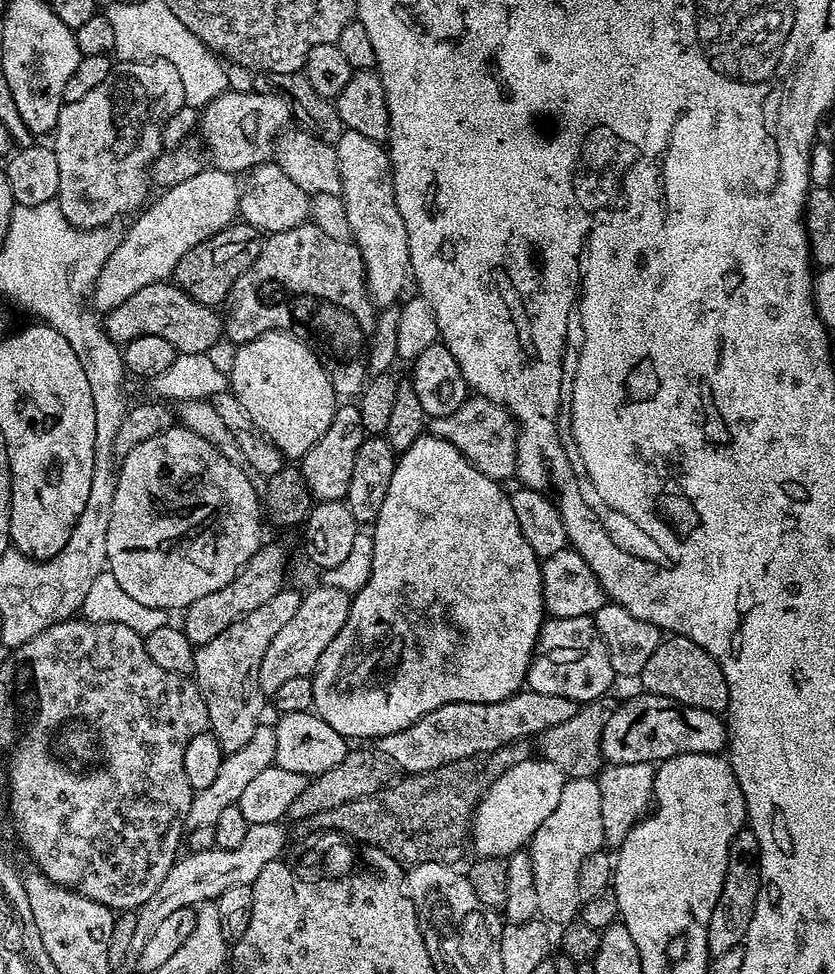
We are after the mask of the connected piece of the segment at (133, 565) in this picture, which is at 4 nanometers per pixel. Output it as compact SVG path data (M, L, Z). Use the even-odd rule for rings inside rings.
M173 426L164 432L159 432L156 436L146 438L130 454L126 454L119 461L118 475L116 478L116 489L114 490L114 510L110 514L110 530L106 534L106 558L108 559L107 571L118 578L118 586L134 598L134 602L142 602L142 606L158 607L165 610L183 610L192 604L202 594L214 594L214 590L222 590L226 582L230 582L250 562L250 558L255 554L262 543L260 537L260 518L262 520L262 500L258 495L258 488L252 485L253 477L241 465L230 462L206 438L194 434L189 428L183 426Z

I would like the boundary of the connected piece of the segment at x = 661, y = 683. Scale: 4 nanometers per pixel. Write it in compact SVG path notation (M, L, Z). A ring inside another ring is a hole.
M669 635L661 639L658 650L646 658L646 666L642 666L638 683L644 692L677 700L686 706L698 706L698 710L720 714L728 707L728 687L718 662L710 658L698 642L690 642L690 638L685 636Z

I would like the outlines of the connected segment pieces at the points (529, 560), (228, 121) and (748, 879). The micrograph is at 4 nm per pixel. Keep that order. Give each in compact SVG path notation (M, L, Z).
M421 434L405 452L399 453L382 510L378 510L378 518L370 528L374 542L370 578L366 586L351 597L345 625L330 646L323 650L316 668L311 672L314 686L312 708L326 726L334 726L338 734L352 742L376 742L386 734L406 730L406 726L418 722L418 718L430 714L430 710L438 710L438 706L446 706L450 702L502 702L525 687L532 651L546 619L540 573L542 560L534 554L534 550L530 550L530 542L522 538L522 526L518 526L518 518L514 515L511 495L500 488L503 488L501 481L486 478L486 474L475 468L454 445L437 436Z
M229 90L204 105L198 116L198 136L204 139L203 147L211 167L244 174L273 159L277 137L289 127L288 120L290 109L282 98L271 96L269 92Z
M745 826L730 842L726 878L722 882L722 894L718 894L718 902L714 906L714 914L710 914L708 927L708 955L726 954L726 950L734 950L744 943L744 935L748 933L750 918L754 914L754 906L760 889L760 869L744 856L759 857L758 838L754 838L752 829Z

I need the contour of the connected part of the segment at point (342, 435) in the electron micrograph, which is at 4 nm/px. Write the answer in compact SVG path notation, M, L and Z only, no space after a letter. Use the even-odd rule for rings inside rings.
M344 402L339 405L330 422L326 426L326 434L306 450L306 454L299 457L298 467L302 478L313 501L321 500L344 500L350 490L350 477L354 471L354 458L358 458L358 446L366 438L362 426L362 414L359 407L352 402Z

